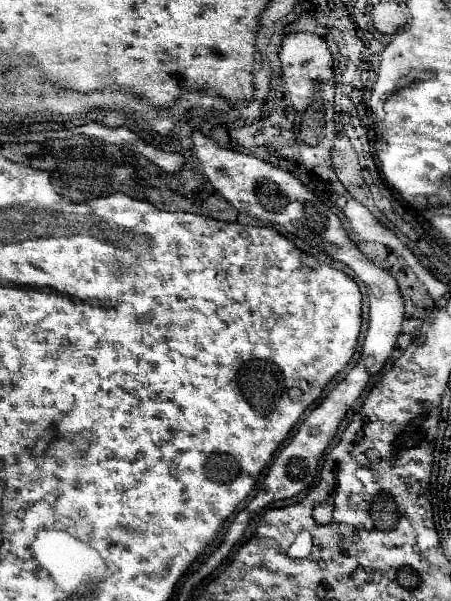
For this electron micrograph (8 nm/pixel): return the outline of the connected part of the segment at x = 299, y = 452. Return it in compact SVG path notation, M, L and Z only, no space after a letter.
M358 361L358 365L352 367L352 371L324 397L324 401L312 409L312 413L302 421L302 425L298 427L296 435L290 439L290 443L286 443L282 447L282 451L278 453L278 457L274 459L274 463L270 465L266 477L264 477L264 487L256 493L256 497L246 505L244 511L238 513L238 517L242 519L250 519L254 513L260 513L264 507L268 507L270 503L278 501L278 499L288 499L298 495L300 491L308 489L316 477L316 469L318 469L318 461L324 453L324 449L330 445L330 441L334 439L338 425L342 423L342 419L346 417L346 411L350 409L350 405L360 397L360 393L364 391L366 383L370 379L370 373L364 365L364 361Z

